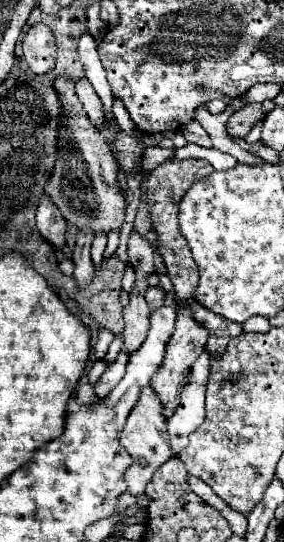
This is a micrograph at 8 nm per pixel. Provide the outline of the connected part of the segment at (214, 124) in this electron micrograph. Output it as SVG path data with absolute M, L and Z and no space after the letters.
M243 96L232 100L232 108L226 112L226 116L213 116L209 113L207 105L201 105L195 111L195 119L202 125L211 138L213 147L224 153L232 155L240 163L248 165L260 165L264 163L263 159L243 150L232 140L232 137L226 131L226 122L229 117L237 110L246 105Z

